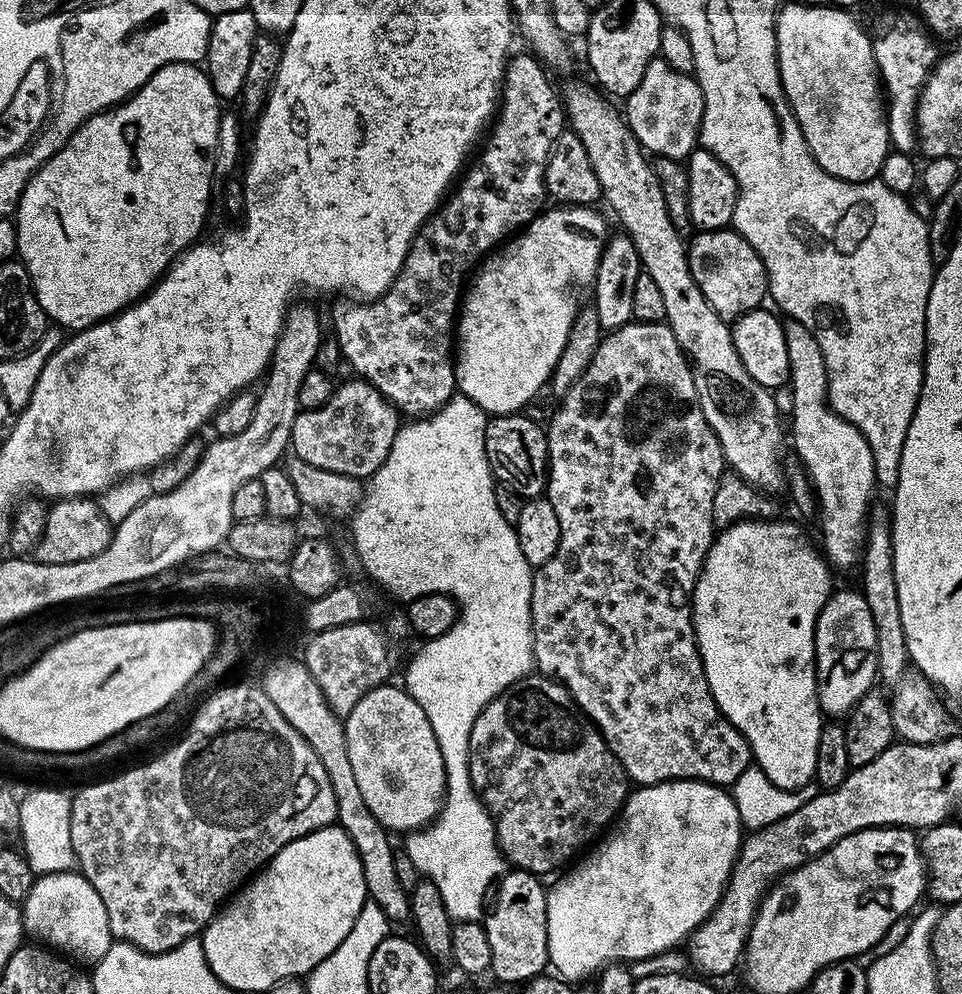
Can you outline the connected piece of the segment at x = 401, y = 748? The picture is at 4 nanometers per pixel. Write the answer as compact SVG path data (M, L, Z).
M390 685L372 688L359 700L345 717L345 732L350 764L370 812L388 831L404 834L431 823L440 811L445 766L422 706L403 687Z

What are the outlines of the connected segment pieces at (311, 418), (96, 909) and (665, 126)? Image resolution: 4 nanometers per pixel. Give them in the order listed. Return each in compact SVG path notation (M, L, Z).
M349 378L333 391L332 397L322 406L296 413L290 448L298 454L298 458L302 458L302 462L310 462L310 466L318 466L334 474L370 478L382 462L386 462L401 426L401 413L373 384Z
M76 870L37 875L30 894L22 901L22 915L25 933L33 941L80 962L100 961L114 942L98 890Z
M652 60L650 66L646 66L646 74L642 74L642 82L638 82L638 90L628 95L623 104L622 115L628 121L629 130L645 153L653 157L665 156L681 162L687 161L693 148L697 147L704 113L704 95L695 75L674 70L674 66L670 66L665 60Z

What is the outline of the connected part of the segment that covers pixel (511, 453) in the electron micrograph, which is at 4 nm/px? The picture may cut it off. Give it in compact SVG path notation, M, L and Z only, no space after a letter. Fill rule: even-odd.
M507 412L504 416L488 416L484 431L486 458L499 483L525 498L543 497L548 486L548 433L543 423L524 415Z

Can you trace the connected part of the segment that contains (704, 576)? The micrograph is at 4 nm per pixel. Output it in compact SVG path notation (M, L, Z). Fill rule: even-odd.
M765 518L762 520L739 520L736 524L729 524L723 529L724 532L713 539L710 550L706 554L704 559L704 565L700 568L700 577L696 579L696 589L692 591L692 621L694 622L694 630L696 631L696 641L698 642L698 650L700 651L700 657L704 663L704 669L706 670L706 682L710 686L710 692L714 698L714 702L720 707L720 714L730 721L736 729L738 729L742 735L746 738L746 742L750 746L752 751L752 759L755 767L760 768L766 774L766 778L770 778L770 782L774 782L779 788L785 788L793 792L795 788L806 788L813 783L816 774L816 759L818 758L818 738L820 737L820 730L822 727L822 709L819 700L816 699L816 623L820 617L820 611L824 608L824 604L828 601L829 596L834 591L834 585L832 585L832 572L823 551L819 547L816 548L812 545L812 540L799 528L796 524L791 524L788 520L780 520L781 518Z

